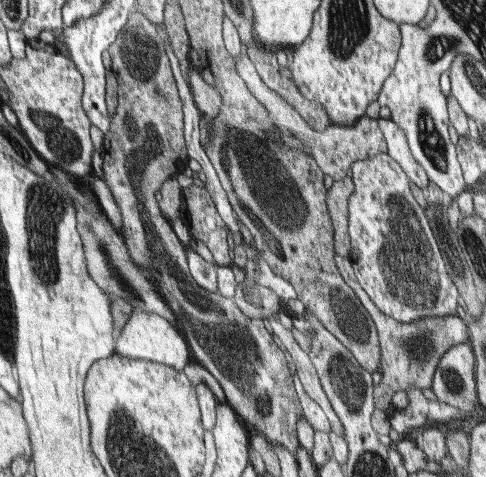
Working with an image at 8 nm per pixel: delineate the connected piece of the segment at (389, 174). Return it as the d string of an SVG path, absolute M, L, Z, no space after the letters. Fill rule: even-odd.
M387 152L377 153L366 160L353 162L350 170L352 170L354 193L348 201L348 232L350 232L348 236L350 236L350 244L352 244L352 254L354 254L352 264L356 264L356 268L354 268L356 278L367 296L371 298L372 303L384 315L403 324L415 322L424 317L424 314L420 314L420 310L416 310L416 308L406 308L390 294L386 278L384 278L384 274L380 270L380 262L378 262L380 250L384 246L380 212L386 210L386 202L392 200L392 196L405 196L409 200L412 199L410 180L402 167Z

